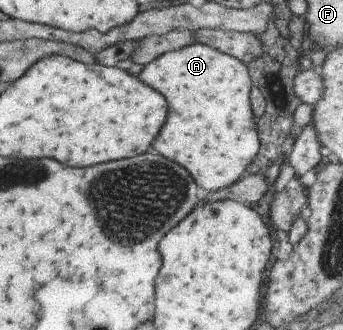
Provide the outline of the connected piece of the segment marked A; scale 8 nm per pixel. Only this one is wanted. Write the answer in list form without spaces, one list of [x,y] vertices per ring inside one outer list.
[[[193,42],[158,55],[137,77],[159,91],[167,104],[165,123],[151,147],[183,167],[194,184],[205,191],[236,182],[260,148],[257,123],[248,101],[252,83],[246,65],[229,54]]]

